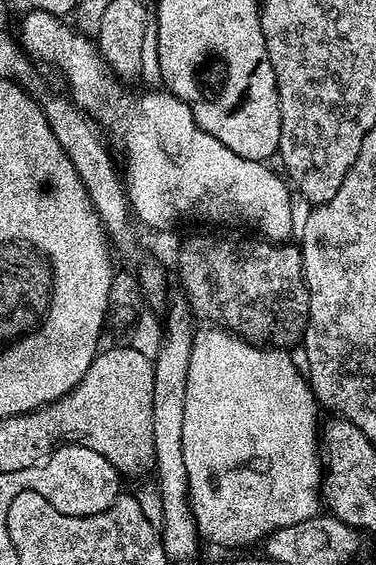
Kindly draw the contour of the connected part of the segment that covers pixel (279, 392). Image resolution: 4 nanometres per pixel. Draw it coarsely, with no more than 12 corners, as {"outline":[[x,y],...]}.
{"outline":[[198,329],[183,459],[213,546],[323,506],[288,349]]}

